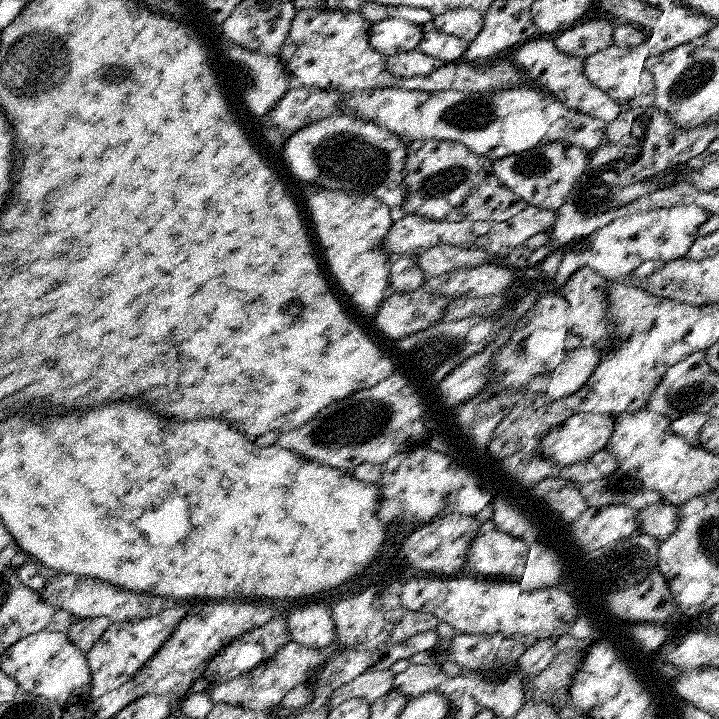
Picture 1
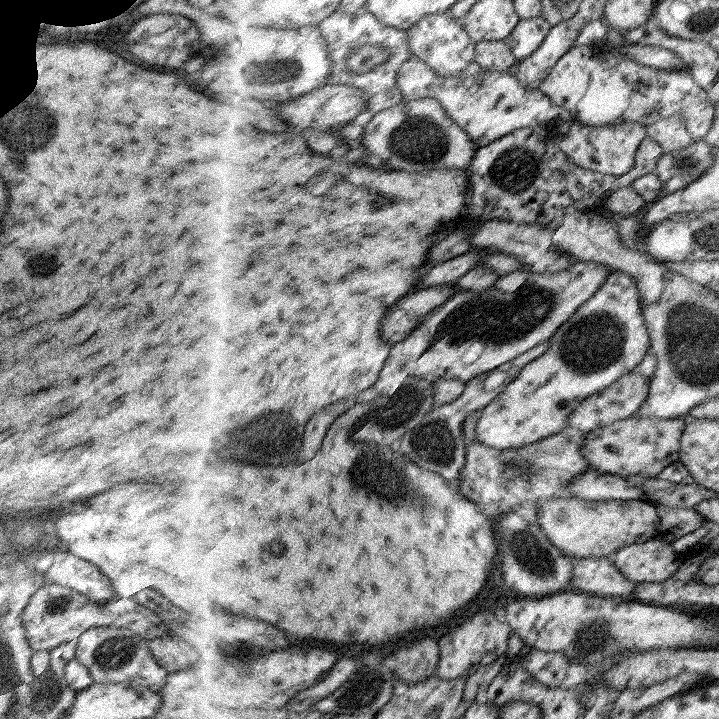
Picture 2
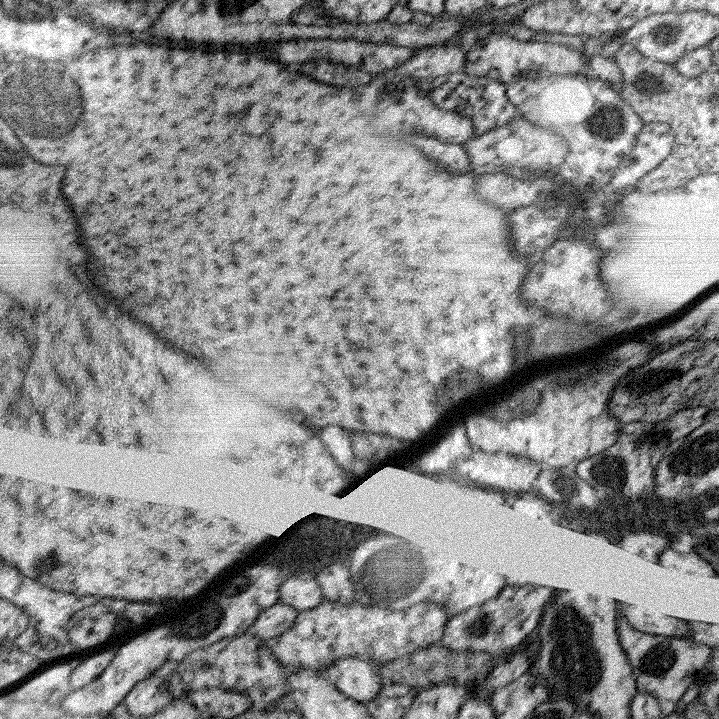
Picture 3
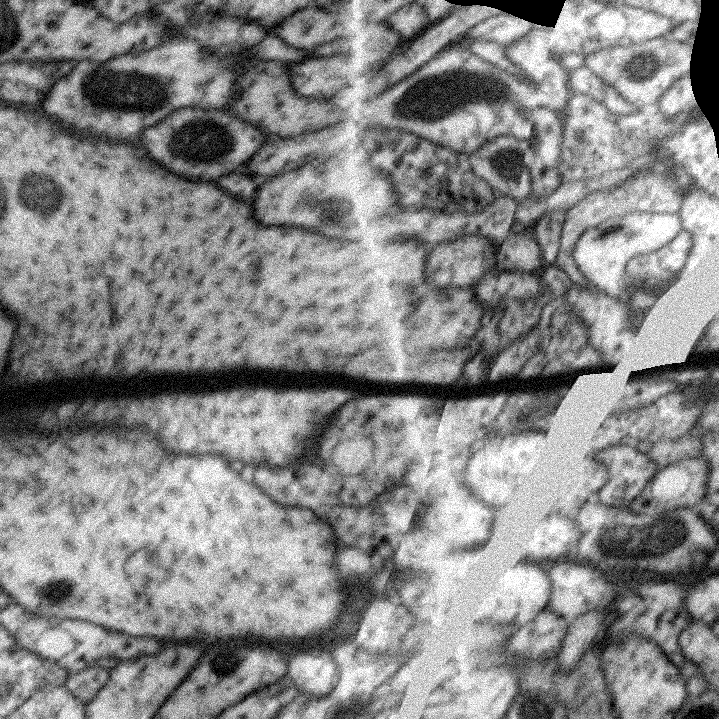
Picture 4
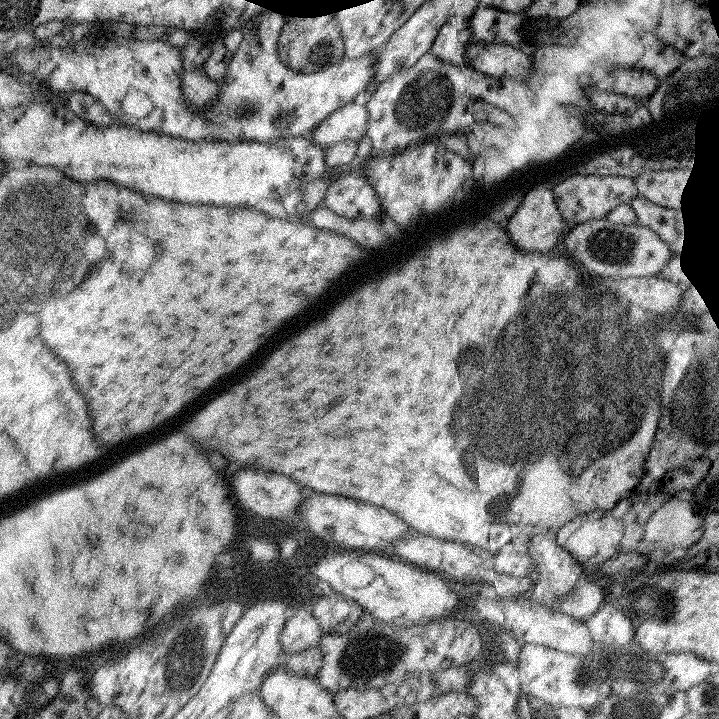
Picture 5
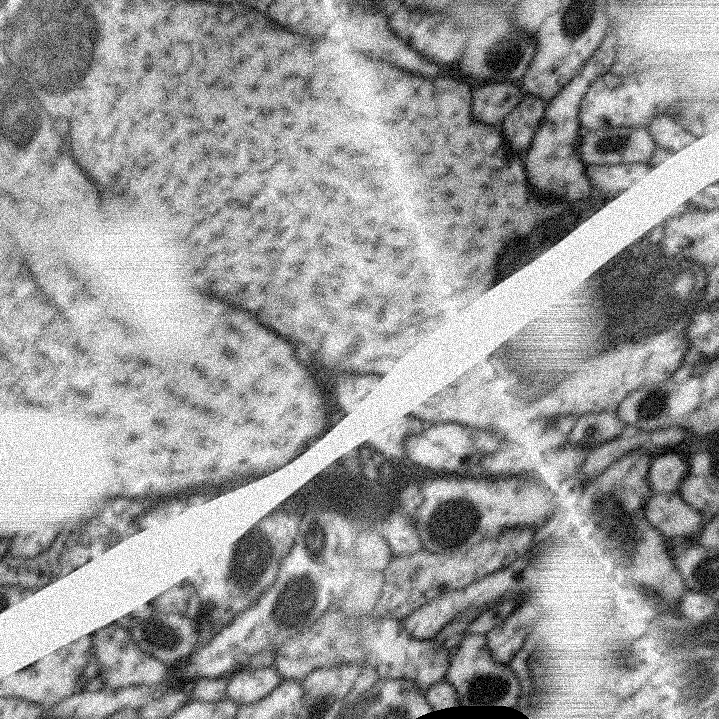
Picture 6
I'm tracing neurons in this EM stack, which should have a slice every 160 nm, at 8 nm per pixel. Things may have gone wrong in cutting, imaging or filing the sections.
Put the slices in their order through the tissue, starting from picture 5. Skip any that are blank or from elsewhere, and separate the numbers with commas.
5, 6, 3, 4, 1, 2

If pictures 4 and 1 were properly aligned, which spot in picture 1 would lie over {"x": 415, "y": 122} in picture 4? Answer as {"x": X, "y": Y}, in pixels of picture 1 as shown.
{"x": 463, "y": 128}

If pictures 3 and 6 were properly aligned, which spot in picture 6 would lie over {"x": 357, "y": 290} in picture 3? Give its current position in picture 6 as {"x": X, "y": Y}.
{"x": 387, "y": 238}

